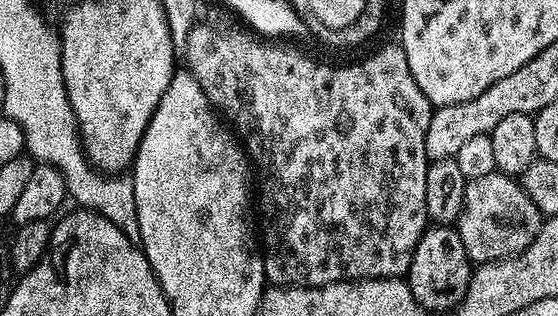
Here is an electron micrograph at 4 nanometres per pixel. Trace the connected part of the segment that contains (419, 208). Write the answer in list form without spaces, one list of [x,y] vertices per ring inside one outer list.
[[[197,21],[193,24],[193,28],[190,30],[189,36],[186,39],[183,54],[185,54],[186,61],[189,62],[186,63],[187,70],[193,74],[195,81],[199,81],[203,93],[207,93],[209,102],[212,103],[214,108],[235,128],[236,134],[239,136],[240,142],[247,148],[252,162],[256,164],[256,166],[258,163],[258,165],[265,170],[261,175],[261,179],[259,175],[259,231],[263,236],[266,280],[275,287],[326,287],[332,283],[348,283],[358,279],[400,279],[408,276],[413,251],[417,247],[417,243],[421,240],[421,234],[427,230],[427,220],[429,217],[427,213],[427,169],[429,168],[431,160],[425,148],[425,142],[427,141],[427,125],[431,125],[431,117],[433,116],[435,108],[433,104],[427,101],[427,97],[423,97],[423,89],[419,89],[419,85],[415,85],[415,77],[411,77],[411,65],[407,65],[407,53],[405,50],[402,49],[400,45],[381,47],[374,55],[367,56],[362,63],[349,63],[346,67],[332,67],[329,63],[316,63],[311,56],[304,55],[303,52],[296,51],[293,47],[284,47],[284,45],[286,45],[284,42],[266,41],[264,38],[258,37],[248,30],[242,30],[243,31],[224,31],[223,28],[216,27],[213,23]]]

